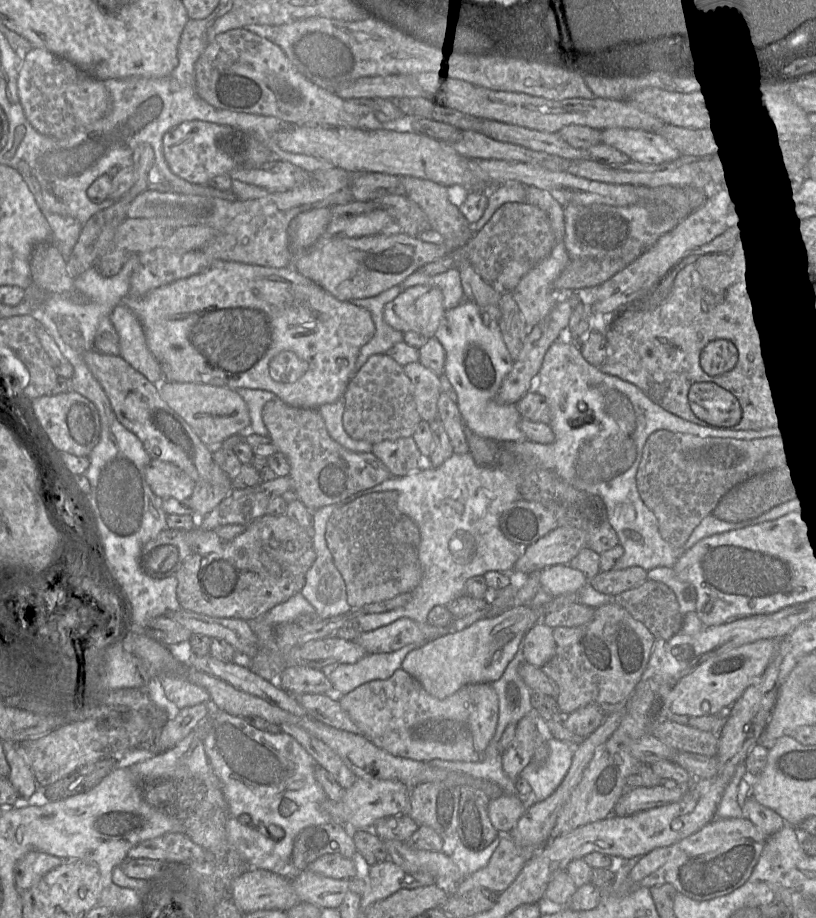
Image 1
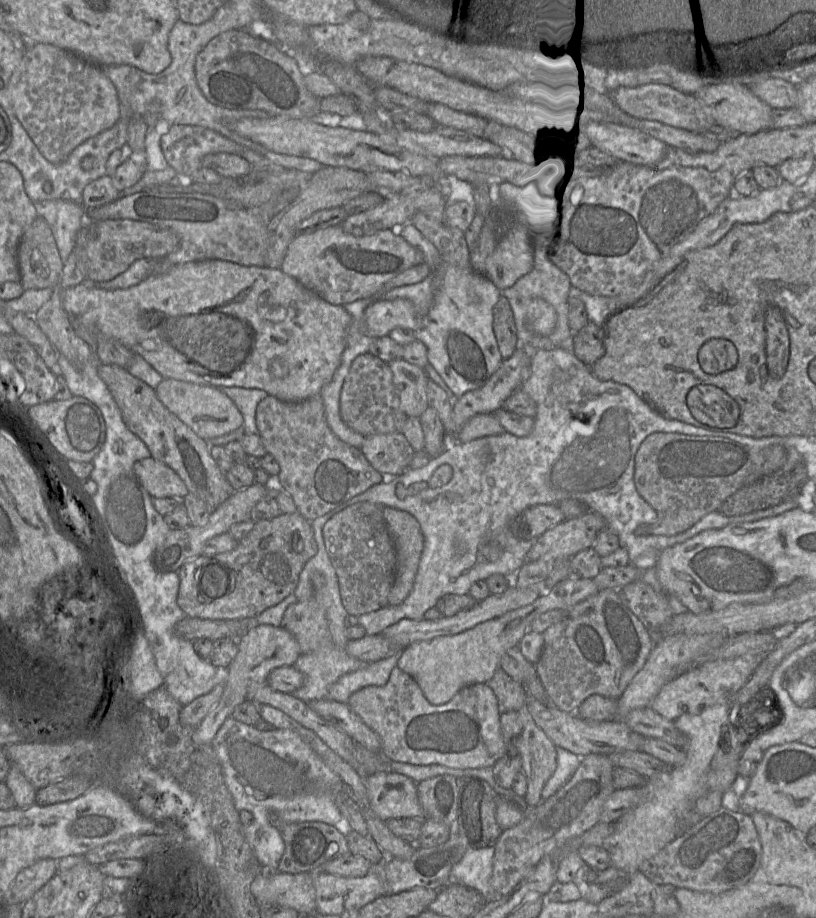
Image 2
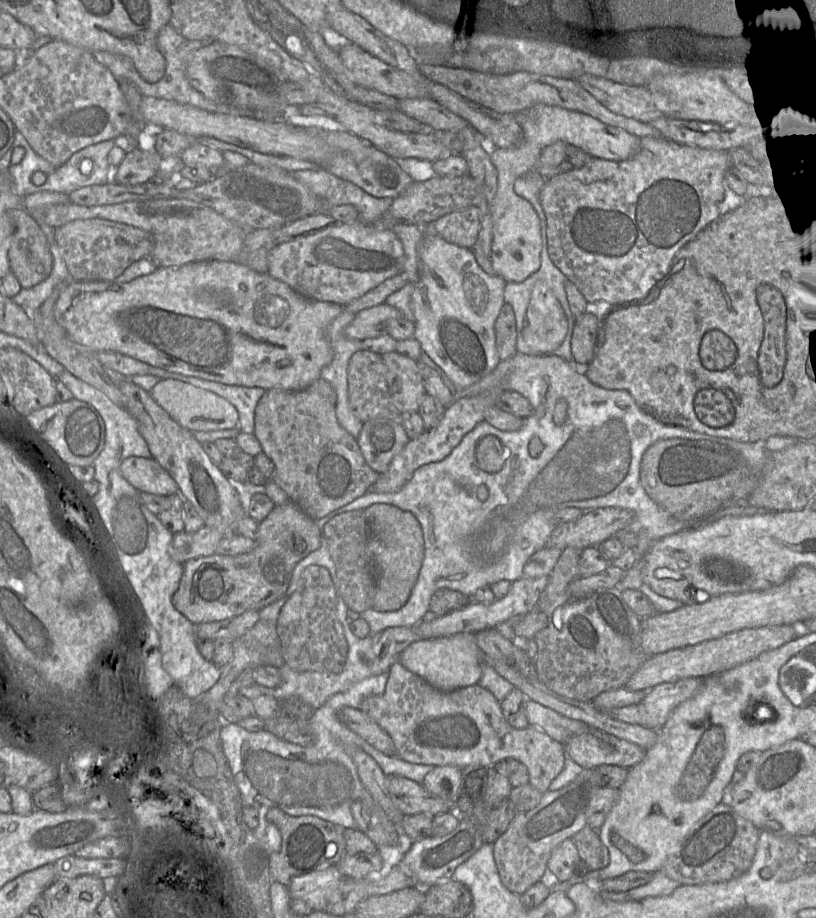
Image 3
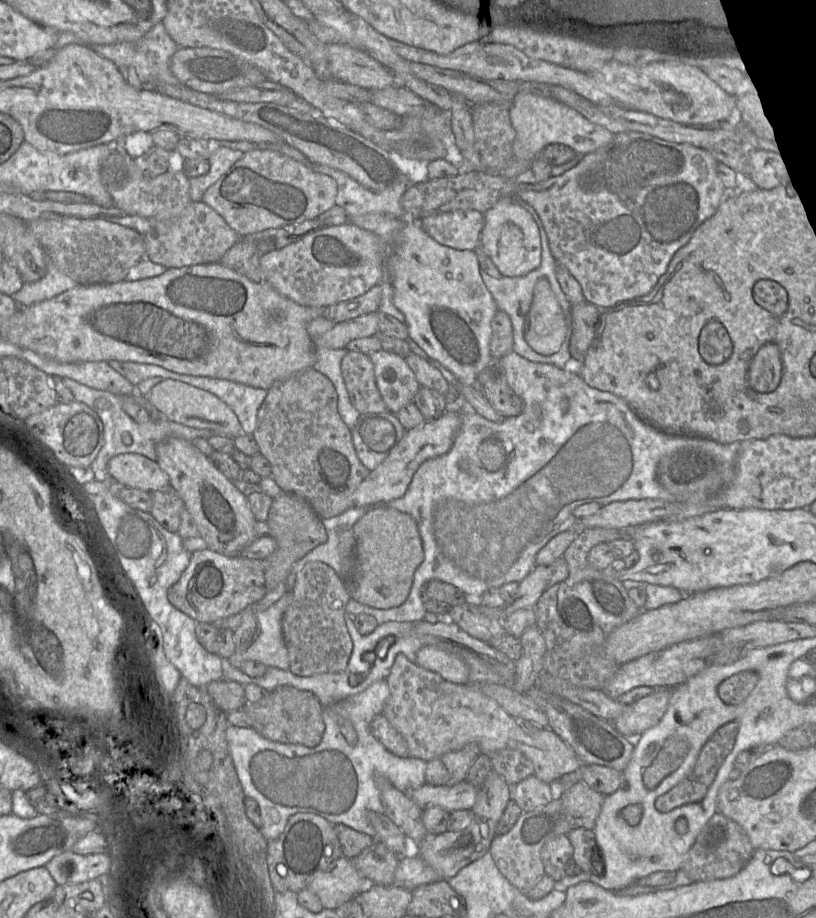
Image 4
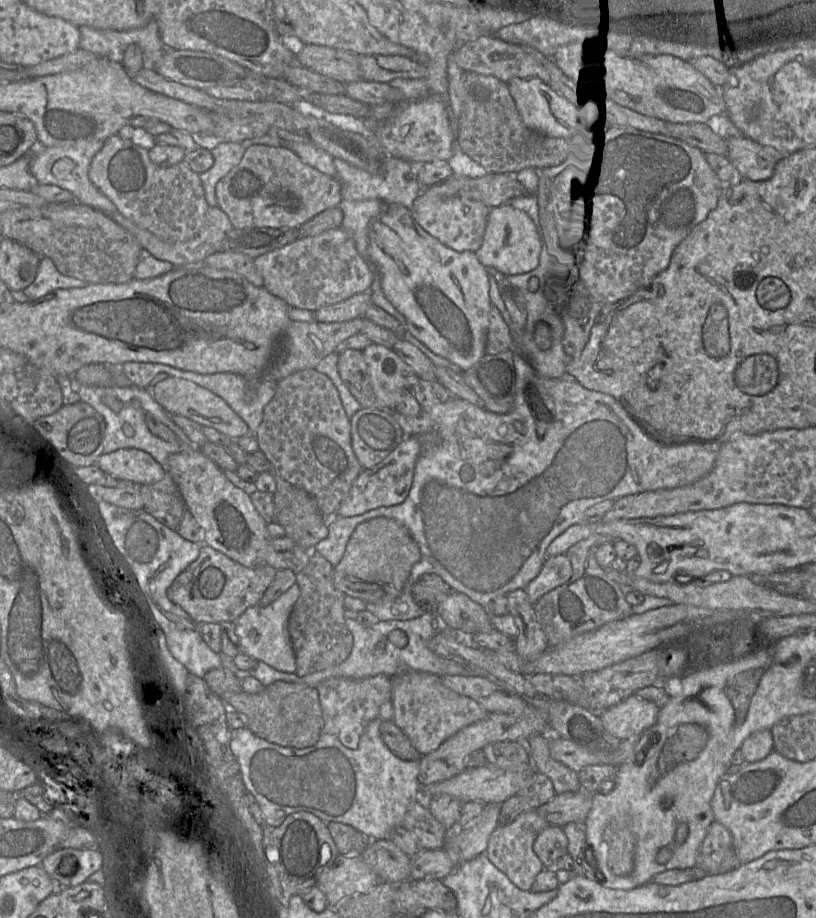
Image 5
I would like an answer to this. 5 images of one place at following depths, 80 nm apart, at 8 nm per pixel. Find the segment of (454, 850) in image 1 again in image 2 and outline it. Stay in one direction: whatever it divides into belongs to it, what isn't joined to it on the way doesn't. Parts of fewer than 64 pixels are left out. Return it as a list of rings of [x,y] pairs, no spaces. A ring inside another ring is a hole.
[[[495,845],[469,848],[451,870],[451,882],[461,883],[477,890],[486,902],[503,897],[490,884]]]

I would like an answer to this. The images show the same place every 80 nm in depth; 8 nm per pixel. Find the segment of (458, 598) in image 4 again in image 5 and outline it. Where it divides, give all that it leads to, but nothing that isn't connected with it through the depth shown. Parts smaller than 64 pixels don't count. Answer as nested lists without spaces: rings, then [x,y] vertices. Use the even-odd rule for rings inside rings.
[[[421,575],[412,587],[415,603],[425,612],[436,613],[440,603],[453,591],[438,575]]]

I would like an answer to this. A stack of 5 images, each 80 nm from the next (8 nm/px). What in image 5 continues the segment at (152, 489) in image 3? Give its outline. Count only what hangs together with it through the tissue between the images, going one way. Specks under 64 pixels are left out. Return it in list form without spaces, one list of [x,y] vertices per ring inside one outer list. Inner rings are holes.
[[[121,448],[98,457],[96,465],[106,475],[137,485],[160,481],[166,470],[150,454],[136,448]]]

